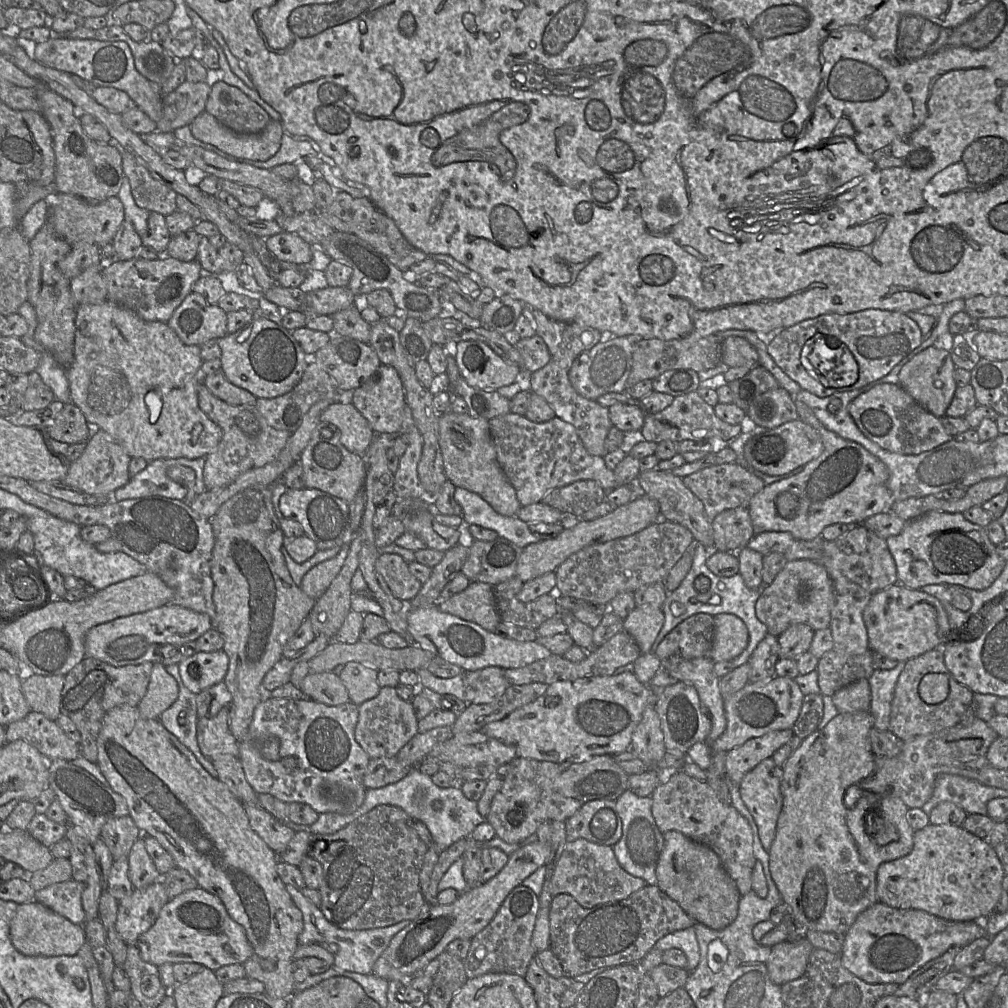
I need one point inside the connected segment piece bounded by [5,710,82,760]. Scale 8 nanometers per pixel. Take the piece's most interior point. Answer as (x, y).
(46, 735)

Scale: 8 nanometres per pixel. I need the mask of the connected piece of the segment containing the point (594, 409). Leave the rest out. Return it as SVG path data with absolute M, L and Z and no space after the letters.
M536 309L531 310L531 320L536 334L544 340L550 353L548 364L530 375L532 393L545 399L554 410L557 418L574 426L589 454L603 457L606 454L604 442L613 426L609 410L597 401L581 396L571 385L568 373L576 358L585 350L589 350L599 343L605 335L599 330L583 324L553 320Z

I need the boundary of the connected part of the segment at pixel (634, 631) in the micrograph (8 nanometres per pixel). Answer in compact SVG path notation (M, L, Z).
M643 604L635 607L624 619L623 630L634 638L641 653L649 653L663 624L662 608Z

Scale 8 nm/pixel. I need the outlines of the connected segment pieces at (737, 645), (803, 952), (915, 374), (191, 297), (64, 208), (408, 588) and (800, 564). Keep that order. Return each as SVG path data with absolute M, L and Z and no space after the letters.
M720 613L713 616L714 637L711 658L714 662L730 661L747 647L749 632L741 618L734 614Z
M804 936L791 937L771 947L767 961L770 980L781 986L799 978L805 972L814 949Z
M931 346L915 355L902 367L898 376L898 384L924 409L934 416L942 418L946 415L946 410L957 388L954 380L955 369L947 350Z
M192 291L175 309L167 324L186 345L203 345L228 334L227 313Z
M57 192L49 198L48 203L48 222L52 225L54 232L71 246L77 242L98 246L112 243L125 219L124 207L117 195L100 202L89 202L71 194Z
M380 554L376 567L393 596L399 600L411 601L423 585L409 571L408 562L398 554Z
M788 561L770 585L764 586L756 602L756 616L766 625L767 632L779 637L793 624L807 624L814 631L830 627L835 598L833 580L817 561Z

